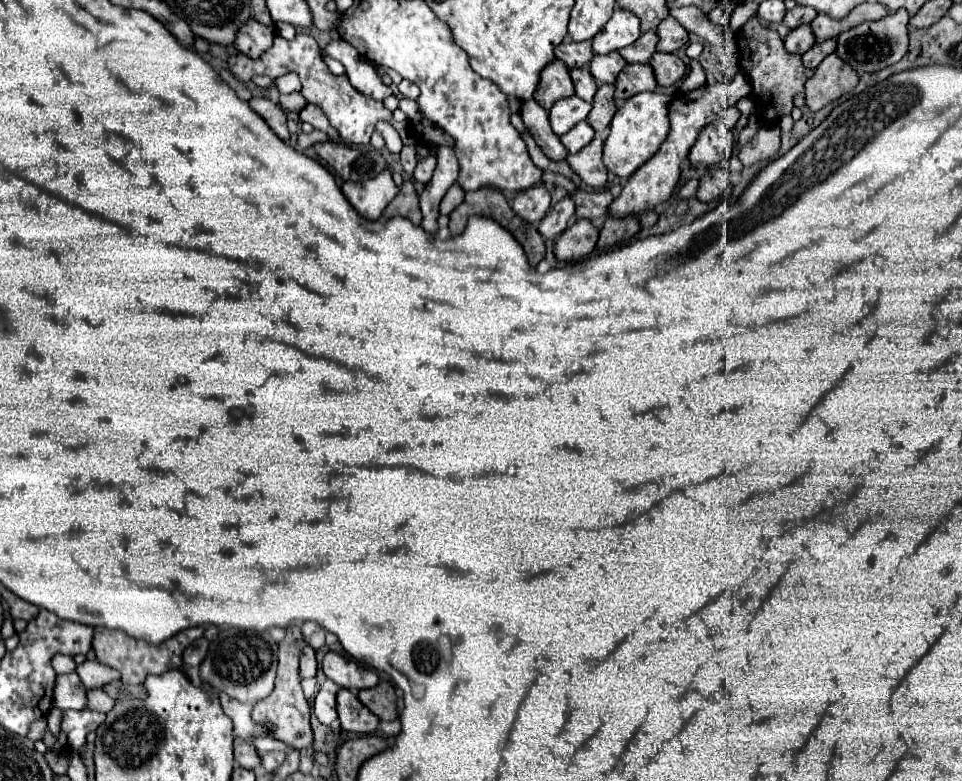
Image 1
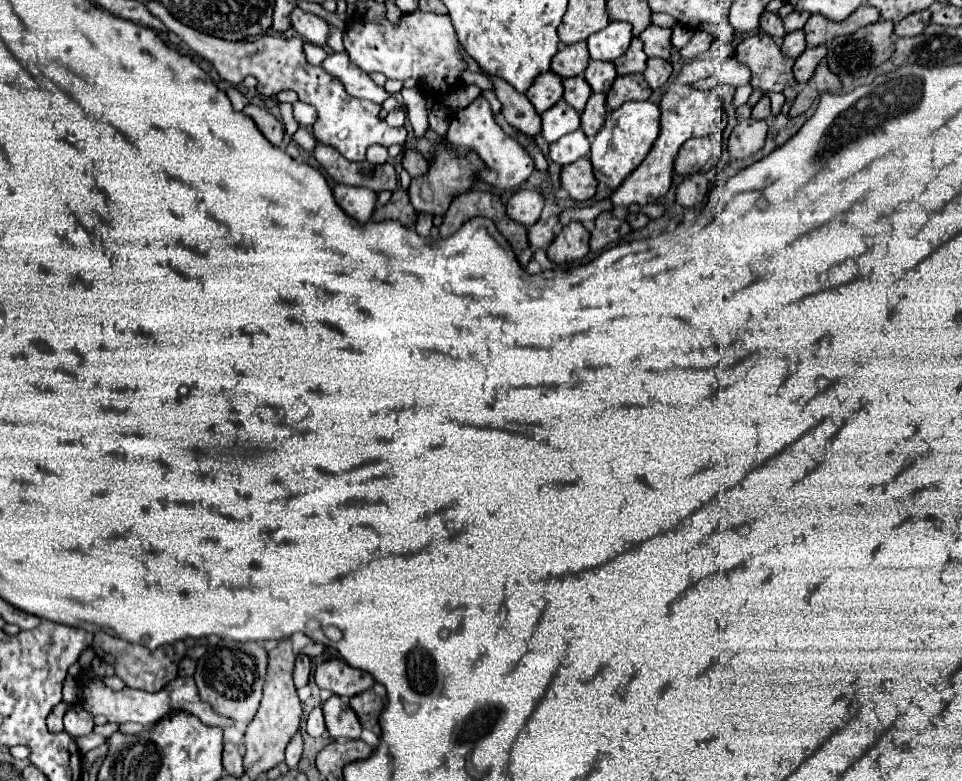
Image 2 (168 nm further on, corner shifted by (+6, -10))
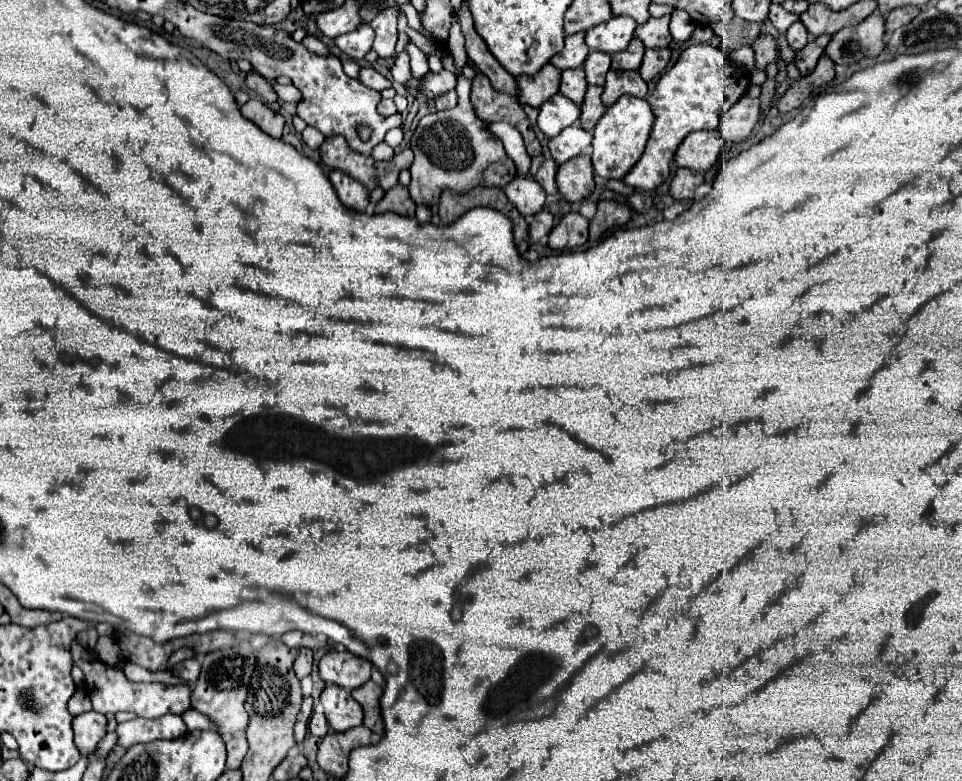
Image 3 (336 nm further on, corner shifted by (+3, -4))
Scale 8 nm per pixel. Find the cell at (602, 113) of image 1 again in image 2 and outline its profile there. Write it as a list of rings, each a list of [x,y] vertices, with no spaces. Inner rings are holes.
[[[592,94],[588,104],[586,104],[586,110],[580,116],[580,120],[582,120],[580,128],[584,130],[584,134],[588,136],[590,142],[604,124],[604,118],[606,118],[606,106],[604,104],[606,104],[606,94]]]

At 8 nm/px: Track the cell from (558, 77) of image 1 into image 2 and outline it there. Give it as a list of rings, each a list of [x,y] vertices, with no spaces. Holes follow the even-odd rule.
[[[544,72],[542,76],[538,76],[526,92],[528,100],[532,102],[532,106],[536,108],[538,114],[552,108],[562,98],[562,94],[564,94],[562,78],[554,72]]]

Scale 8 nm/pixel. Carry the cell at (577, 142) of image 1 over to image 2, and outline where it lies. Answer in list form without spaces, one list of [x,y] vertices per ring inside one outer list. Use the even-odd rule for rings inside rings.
[[[574,130],[574,134],[566,134],[558,142],[550,144],[550,158],[560,166],[568,166],[588,154],[590,142],[582,130]]]

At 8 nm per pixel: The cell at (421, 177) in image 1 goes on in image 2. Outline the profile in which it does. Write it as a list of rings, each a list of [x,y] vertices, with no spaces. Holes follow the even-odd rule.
[[[446,148],[446,152],[452,152],[452,160],[434,160],[430,172],[426,176],[414,178],[408,188],[410,202],[418,212],[428,212],[434,216],[444,214],[452,198],[466,192],[472,184],[472,176],[476,174],[476,170],[482,168],[482,162],[478,160],[478,156],[474,156],[474,152],[466,158],[456,156],[450,148]],[[424,184],[432,190],[430,200],[424,200],[420,194]]]

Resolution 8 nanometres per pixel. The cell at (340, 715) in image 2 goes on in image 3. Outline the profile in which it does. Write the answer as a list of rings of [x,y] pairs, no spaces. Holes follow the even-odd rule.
[[[325,686],[321,692],[321,704],[325,708],[327,722],[335,732],[345,732],[363,724],[359,702],[355,702],[351,692],[341,686]]]

